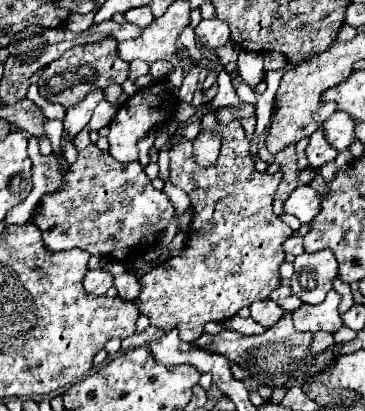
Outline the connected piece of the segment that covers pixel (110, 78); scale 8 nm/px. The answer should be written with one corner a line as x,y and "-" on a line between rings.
104,38
102,42
84,44
84,46
78,44
70,48
60,60
54,60
44,68
44,74
38,82
40,96
52,104
62,104
68,108
84,100
88,92
106,88
110,84
124,84
130,74
128,70
130,64
126,60
120,60
120,56
116,56
116,48
118,48
118,42
114,38

